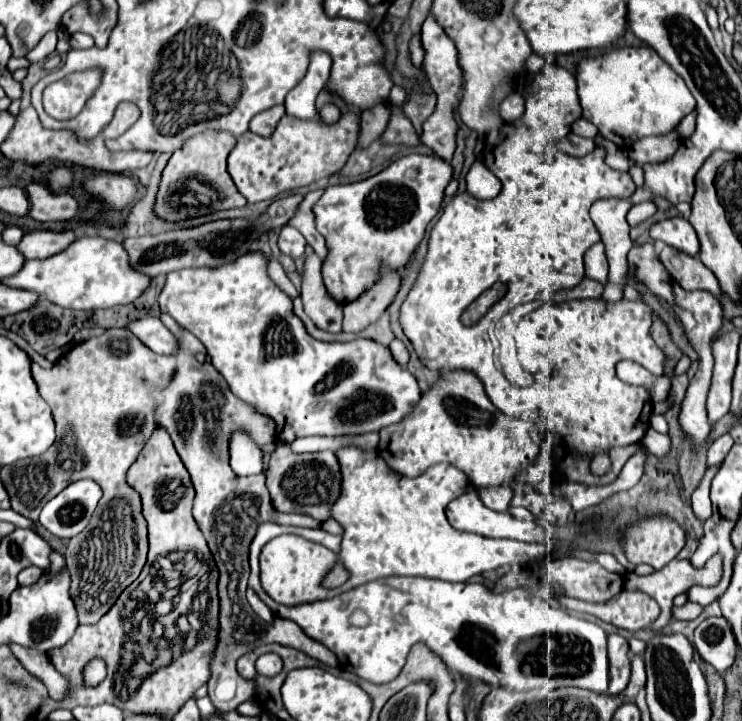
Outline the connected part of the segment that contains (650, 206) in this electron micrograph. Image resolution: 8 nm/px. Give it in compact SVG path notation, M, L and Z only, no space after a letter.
M642 202L642 204L636 204L636 206L632 206L626 218L628 218L628 224L630 224L630 226L636 226L636 224L644 222L646 218L650 218L654 212L656 212L656 206L654 206L654 202Z

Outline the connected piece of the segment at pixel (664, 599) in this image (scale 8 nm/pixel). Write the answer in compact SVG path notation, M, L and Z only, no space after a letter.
M720 554L711 557L708 562L706 562L704 568L692 566L692 562L690 562L688 558L686 558L686 560L676 558L676 560L672 560L672 564L668 564L666 568L662 568L662 570L650 574L650 576L638 576L636 572L630 572L630 574L626 572L626 574L624 574L624 588L626 588L626 590L640 590L640 592L652 596L652 598L660 604L662 616L658 618L658 622L654 622L654 624L650 626L650 630L656 632L656 634L662 634L664 628L672 622L672 608L674 608L672 600L674 600L674 596L678 596L678 594L682 594L682 592L688 592L688 588L692 588L692 584L715 586L720 582L720 576L722 576L722 558L720 558Z

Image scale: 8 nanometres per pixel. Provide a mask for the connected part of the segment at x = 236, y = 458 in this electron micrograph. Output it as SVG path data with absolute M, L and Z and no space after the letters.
M242 428L234 430L230 438L230 466L238 476L264 472L264 452L260 452L260 444Z

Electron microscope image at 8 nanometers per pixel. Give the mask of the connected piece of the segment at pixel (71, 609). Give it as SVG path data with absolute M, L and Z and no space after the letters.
M64 566L60 572L44 572L42 578L32 584L32 586L20 586L12 596L10 596L10 612L8 612L8 622L6 626L12 628L12 636L16 644L28 646L28 648L38 648L38 650L52 650L58 646L64 646L76 632L78 622L78 612L76 612L76 602L70 596L70 572L68 566Z

